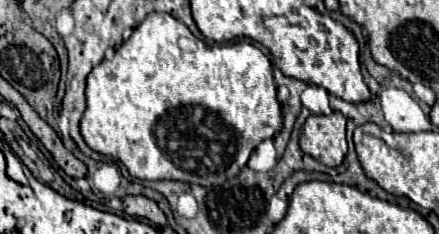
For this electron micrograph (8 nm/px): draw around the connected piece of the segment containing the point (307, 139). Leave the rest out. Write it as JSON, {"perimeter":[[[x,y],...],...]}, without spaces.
{"perimeter":[[[342,113],[310,115],[302,127],[300,147],[328,167],[338,167],[348,151],[346,119]]]}

